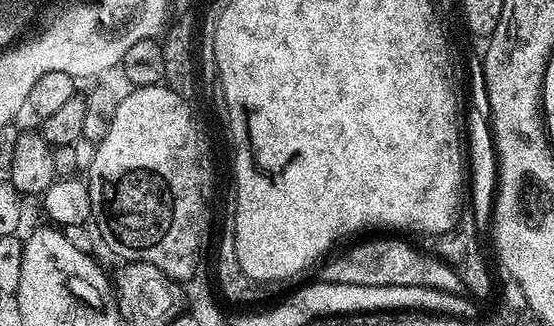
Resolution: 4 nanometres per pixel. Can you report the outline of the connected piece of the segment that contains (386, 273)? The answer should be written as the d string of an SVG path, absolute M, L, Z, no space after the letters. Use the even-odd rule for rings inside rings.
M371 240L350 247L344 259L337 258L319 274L320 281L339 284L359 284L361 286L423 286L441 292L460 294L463 282L454 267L438 257L425 256L405 242L397 240Z

